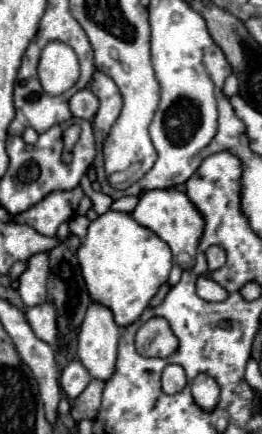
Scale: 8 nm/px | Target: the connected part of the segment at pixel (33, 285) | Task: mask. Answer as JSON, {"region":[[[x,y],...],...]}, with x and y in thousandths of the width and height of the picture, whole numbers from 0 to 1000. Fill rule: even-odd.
{"region":[[[172,583],[126,588],[103,601],[103,624],[73,638],[73,680],[103,707],[134,707],[179,694],[179,634],[187,597]]]}

